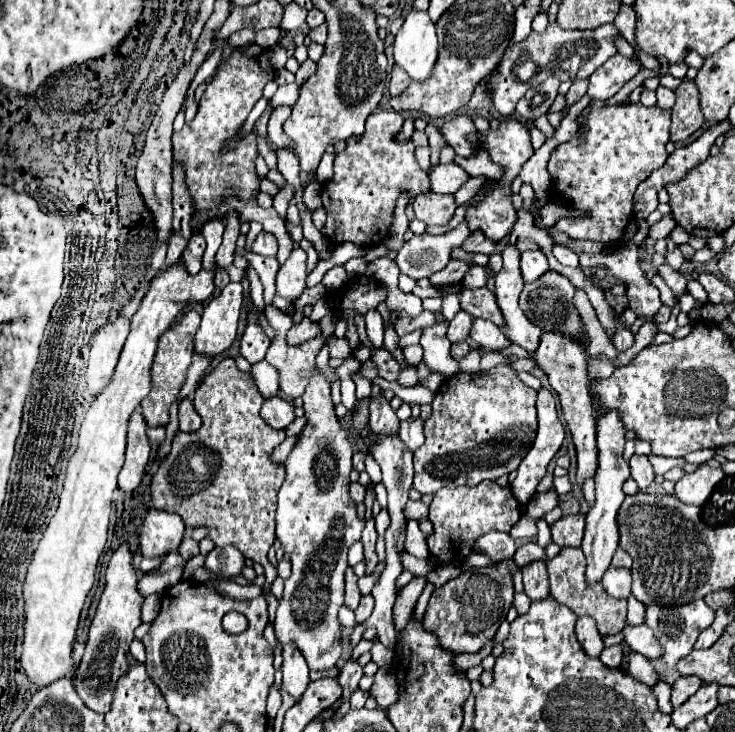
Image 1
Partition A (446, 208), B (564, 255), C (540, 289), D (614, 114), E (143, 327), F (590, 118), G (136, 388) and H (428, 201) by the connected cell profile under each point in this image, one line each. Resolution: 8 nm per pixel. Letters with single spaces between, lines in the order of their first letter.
A H
B
C
D F
E G

